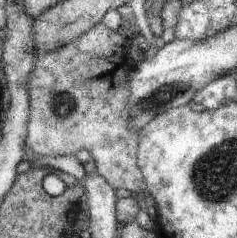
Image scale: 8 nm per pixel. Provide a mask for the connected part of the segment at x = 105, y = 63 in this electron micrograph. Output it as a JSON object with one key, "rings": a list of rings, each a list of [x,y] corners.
{"rings":[[[102,23],[84,33],[79,39],[61,46],[52,52],[43,52],[30,77],[30,118],[26,146],[42,156],[66,156],[86,149],[94,157],[96,169],[114,190],[131,191],[140,203],[145,199],[148,182],[138,164],[137,147],[139,132],[134,132],[130,120],[130,77],[136,66],[131,57],[133,39],[123,37],[117,30],[109,29]]]}

